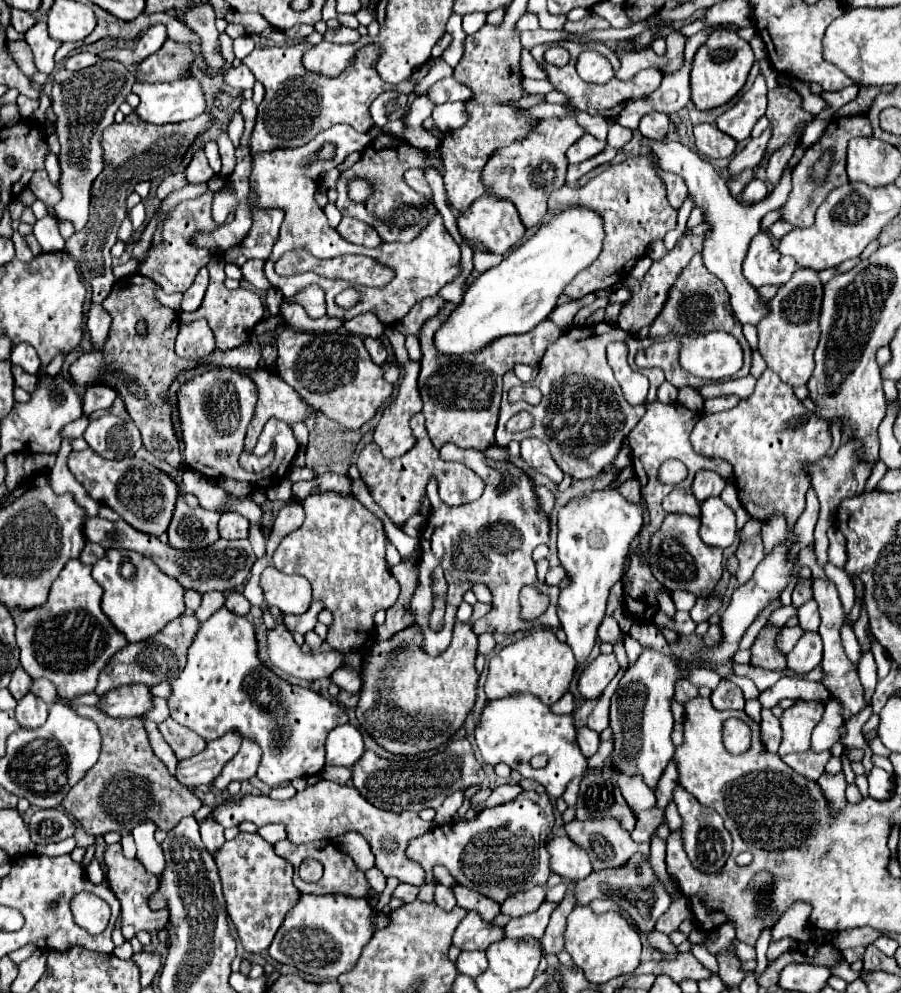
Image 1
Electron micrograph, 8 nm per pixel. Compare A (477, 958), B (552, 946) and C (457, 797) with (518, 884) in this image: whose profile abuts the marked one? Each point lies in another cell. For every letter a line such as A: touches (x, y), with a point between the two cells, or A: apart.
A: apart
B: apart
C: touches (443, 823)

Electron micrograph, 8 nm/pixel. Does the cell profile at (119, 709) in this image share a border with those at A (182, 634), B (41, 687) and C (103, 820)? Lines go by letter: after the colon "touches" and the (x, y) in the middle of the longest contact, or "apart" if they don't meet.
A: touches (125, 685)
B: apart
C: touches (116, 717)

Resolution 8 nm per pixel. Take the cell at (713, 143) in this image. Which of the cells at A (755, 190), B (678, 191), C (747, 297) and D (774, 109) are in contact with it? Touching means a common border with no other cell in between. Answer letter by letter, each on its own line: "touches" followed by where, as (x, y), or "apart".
A: apart
B: apart
C: touches (703, 155)
D: apart

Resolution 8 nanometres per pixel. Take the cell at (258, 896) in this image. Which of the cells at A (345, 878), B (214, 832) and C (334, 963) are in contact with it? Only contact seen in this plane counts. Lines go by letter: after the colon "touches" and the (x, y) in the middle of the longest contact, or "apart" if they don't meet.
A: touches (292, 867)
B: touches (219, 849)
C: touches (282, 922)

